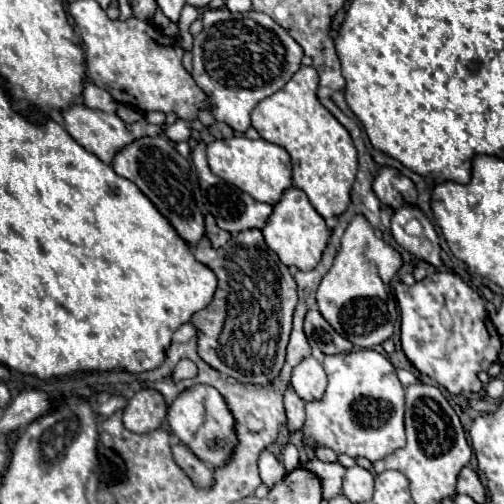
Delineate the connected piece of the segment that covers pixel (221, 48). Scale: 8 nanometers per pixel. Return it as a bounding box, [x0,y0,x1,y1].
[191,8,303,134]

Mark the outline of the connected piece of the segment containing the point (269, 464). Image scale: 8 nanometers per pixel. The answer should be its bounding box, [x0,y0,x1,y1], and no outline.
[259,448,287,488]

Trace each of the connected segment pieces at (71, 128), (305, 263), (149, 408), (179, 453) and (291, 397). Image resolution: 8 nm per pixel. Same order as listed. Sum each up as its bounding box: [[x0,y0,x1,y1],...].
[[61,104,177,166],[263,188,329,270],[123,388,167,434],[173,442,213,486],[285,386,305,432]]

